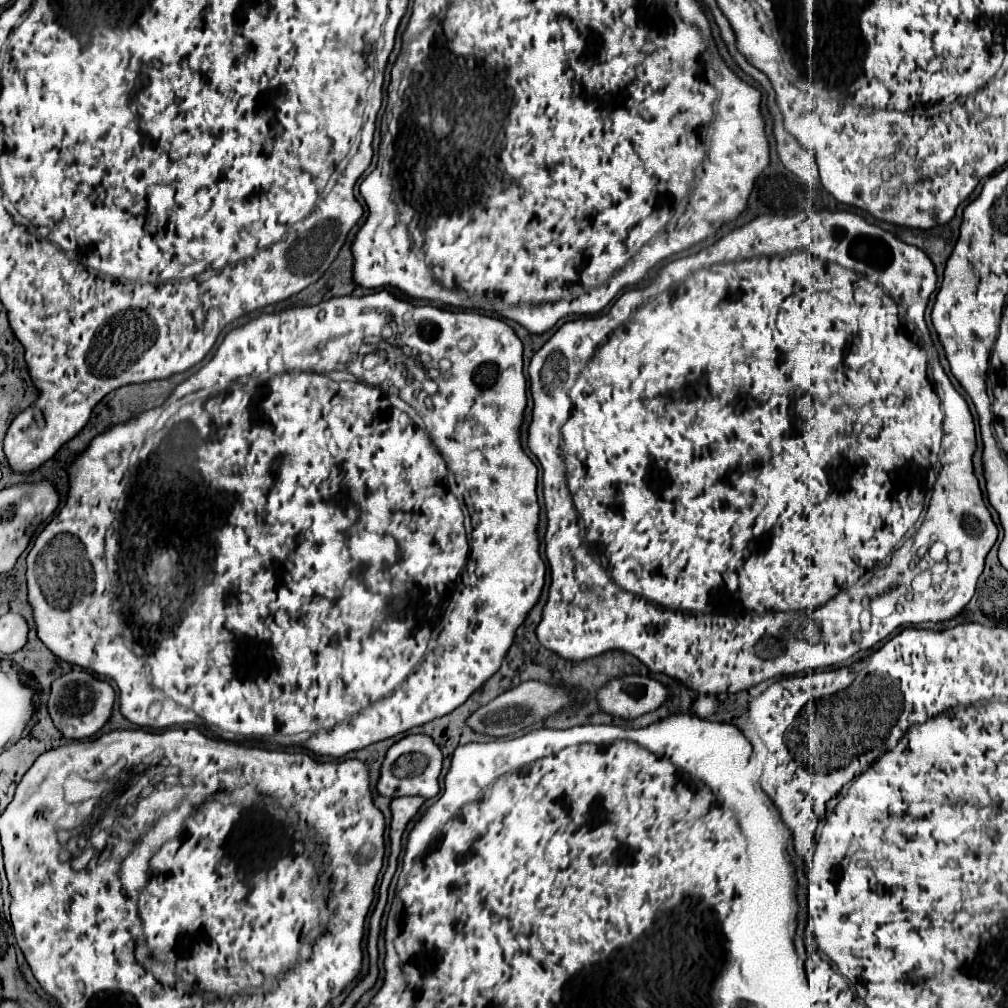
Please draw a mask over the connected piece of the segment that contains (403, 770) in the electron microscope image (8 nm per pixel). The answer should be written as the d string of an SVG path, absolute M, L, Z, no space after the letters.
M410 734L398 740L386 754L382 762L382 776L378 782L378 792L382 796L422 796L434 798L440 794L440 774L442 774L444 754L440 746L426 734Z

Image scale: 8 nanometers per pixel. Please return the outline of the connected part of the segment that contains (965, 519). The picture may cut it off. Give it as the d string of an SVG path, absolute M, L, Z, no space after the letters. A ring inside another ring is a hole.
M806 210L806 212L800 212L800 214L794 214L794 216L758 216L758 218L756 218L756 220L752 220L752 222L748 222L748 224L746 224L746 226L742 226L742 228L738 228L738 230L732 230L732 232L730 232L730 234L728 234L728 236L724 236L724 238L722 238L722 240L718 240L718 242L716 242L716 244L714 244L714 246L708 246L708 248L706 248L706 250L702 250L702 252L698 252L698 254L696 254L696 256L688 256L688 258L680 258L680 260L676 260L676 262L672 262L672 264L668 264L668 266L666 266L666 268L662 268L662 272L660 272L660 276L658 276L658 278L656 278L656 280L654 280L654 284L652 284L652 286L648 286L648 288L644 288L644 290L633 290L633 289L632 289L632 290L626 290L626 291L625 291L625 292L624 292L624 293L623 293L623 294L622 294L622 298L620 298L620 300L616 300L616 302L614 302L614 304L612 304L612 308L610 308L610 310L608 310L608 316L606 316L606 314L604 314L604 316L598 316L598 318L590 318L590 320L574 320L574 322L566 322L566 324L562 324L562 326L560 326L560 328L558 328L558 332L556 332L556 334L554 334L554 336L552 336L552 338L550 338L550 340L548 340L548 342L546 342L546 344L544 344L544 346L542 346L542 348L540 348L540 350L538 350L538 352L536 352L536 354L534 354L534 358L532 358L532 362L530 362L530 368L528 368L528 376L530 376L530 394L532 394L532 400L534 400L534 408L532 408L532 422L530 422L530 426L528 426L528 448L530 448L530 450L532 450L532 452L534 452L534 454L536 454L536 458L538 458L538 460L540 460L540 464L542 464L542 470L544 470L544 504L546 504L546 518L548 518L548 526L546 526L546 536L544 536L544 540L546 540L546 558L548 558L548 562L550 562L550 576L552 576L552 586L550 586L550 594L548 594L548 602L546 602L546 606L544 606L544 610L542 610L542 620L540 620L540 624L538 624L538 628L536 628L536 636L538 636L538 640L540 640L540 644L542 644L542 646L544 646L544 648L548 648L548 650L552 650L552 652L556 652L556 654L558 654L558 656L562 656L562 658L566 658L566 660L586 660L586 658L592 658L592 656L598 656L598 654L602 654L602 652L608 652L608 650L624 650L624 652L630 652L630 654L632 654L632 656L636 656L636 658L638 658L638 660L642 660L642 662L644 662L644 664L646 664L646 666L648 666L648 668L650 668L650 670L652 670L652 672L662 672L662 674L668 674L668 676L672 676L672 678L678 678L678 680L680 680L680 682L684 682L684 684L686 684L686 686L690 686L690 688L692 688L692 690L698 690L698 692L704 692L704 694L720 694L720 692L730 692L730 694L734 694L734 692L740 692L740 690L748 690L748 688L750 688L750 686L756 686L756 684L760 684L760 682L764 682L764 680L768 680L768 678L776 678L776 676L788 676L788 674L798 674L798 672L804 672L804 670L816 670L816 668L822 668L822 666L830 666L830 664L838 664L838 662L844 662L844 660L848 660L848 658L852 658L852 656L854 656L854 654L858 654L858 652L860 652L860 650L868 650L868 648L872 648L872 646L874 646L874 644L878 644L878 642L880 642L880 640L884 640L884 638L888 638L888 636L890 636L890 634L892 634L892 632L894 632L894 630L896 630L896 628L898 628L898 626L914 626L914 624L922 624L922 622L940 622L940 620L948 620L948 618L952 618L952 616L956 616L956 614L958 614L958 612L960 612L960 610L962 610L962 608L964 608L964 606L966 606L966 604L968 604L968 602L970 602L970 598L972 598L972 594L974 594L974 590L976 590L976 582L978 582L978 578L980 578L980 574L982 574L982 570L984 570L984 560L986 560L986 554L988 554L988 552L990 552L990 548L992 548L992 546L994 546L994 542L996 542L996 536L998 536L998 528L996 528L996 524L994 524L994 522L992 522L992 518L990 518L990 512L988 512L988 508L986 508L986 504L984 504L984 500L982 500L982 492L980 492L980 486L978 486L978 478L976 478L976 476L974 476L974 468L972 468L972 454L974 454L974 450L976 450L976 436L974 436L974 418L972 418L972 414L970 414L970 408L968 408L968 404L966 404L966 400L964 400L964 398L962 398L962 396L960 396L960 394L958 394L958 392L956 392L956 390L954 390L954 386L952 386L952 384L950 384L950 380L948 380L948 376L946 376L946 374L944 374L944 370L942 370L942 368L940 368L940 364L938 364L938 358L936 358L936 350L934 350L934 346L932 346L932 340L930 340L930 334L928 334L928 328L926 328L926 322L924 322L924 310L926 310L926 304L928 304L928 298L930 298L930 294L932 294L932 292L934 292L934 288L936 288L936 272L934 272L934 264L932 264L932 262L930 262L930 258L928 258L928 256L926 256L926 254L924 254L924 252L922 252L922 250L920 250L920 248L916 248L916 246L910 246L910 244L904 244L904 242L902 242L902 240L898 240L898 238L896 238L896 236L894 236L894 234L890 234L890 232L886 232L886 230L882 230L882 228L878 228L878 226L874 226L874 224L868 224L868 222L866 222L866 220L864 220L864 218L862 218L862 216L858 216L858 214L852 214L852 212L812 212L812 210ZM928 454L934 454L934 456L938 456L938 468L936 468L936 472L934 472L934 476L926 476L926 481L925 481L925 480L924 480L924 479L922 479L922 480L921 480L921 481L920 481L920 480L918 480L918 484L920 484L920 486L922 486L922 488L924 488L924 492L926 492L926 496L924 496L924 508L922 508L922 512L920 512L920 516L916 516L916 514L914 514L914 512L916 512L916 510L912 510L912 508L910 508L910 500L908 500L908 490L906 490L906 486L904 486L904 470L906 470L906 462L908 462L908 456L910 456L910 458L918 458L918 456L920 456L920 458L922 458L922 456L926 456L926 458L930 458L930 456L928 456ZM666 520L670 520L670 528L662 528L662 524L666 524ZM920 526L922 526L922 528L924 528L924 530L928 530L928 532L930 532L930 534L934 534L934 536L936 536L936 542L937 542L937 541L938 541L938 540L940 540L940 542L942 542L942 543L944 543L944 544L946 544L946 548L948 548L948 552L952 552L952 550L958 550L958 552L960 552L960 562L956 562L956 564L948 564L948 570L946 570L946 574L944 574L944 580L942 580L942 584L938 584L938 588L932 588L932 590L930 590L930 592L928 592L928 594L914 594L914 596L912 596L912 600L904 600L904 602L902 602L902 604L900 604L900 606L898 606L898 608L896 608L896 610L894 610L894 612L892 612L892 614L888 614L888 616L884 616L884 618L878 618L878 616L874 616L874 614L872 614L872 608L870 608L870 604L871 604L871 603L872 603L872 601L873 601L873 600L875 600L875 599L877 599L877 598L878 598L878 597L880 597L880 596L881 596L881 594L882 594L882 595L883 595L883 594L885 594L885 593L887 593L887 592L889 592L889 591L891 591L891 590L892 590L892 588L893 588L893 585L894 585L894 584L895 584L895 583L896 583L896 582L897 582L897 580L899 580L899 578L897 578L897 577L898 577L898 576L900 576L900 575L901 575L901 574L903 574L903 572L904 572L904 571L903 571L903 570L904 570L904 569L909 569L909 567L910 567L910 564L911 564L911 562L912 562L912 555L905 555L905 549L904 549L904 550L903 550L903 547L902 547L902 545L903 545L903 542L904 542L904 539L905 539L905 535L906 535L906 533L907 533L907 532L908 532L908 530L909 530L909 529L912 529L912 528L919 528L919 530L918 530L918 531L917 531L917 532L916 532L916 533L915 533L915 534L914 534L914 535L913 535L913 537L911 537L911 538L910 538L910 539L908 539L908 540L907 540L907 541L906 541L906 542L905 542L905 543L904 543L904 545L913 545L913 550L916 550L916 551L917 551L917 549L916 549L916 548L917 548L917 546L918 546L918 545L919 545L919 544L934 544L934 543L935 543L935 542L926 542L926 540L924 540L924 538L920 538L920 536L916 536L916 534L918 534L918 532L920 532ZM560 538L572 538L572 540L564 540L564 542L568 542L568 546L572 546L572 544L574 544L574 546L578 546L578 544L580 544L580 546L582 546L582 542L586 542L586 544L590 544L590 546L592 546L592 554L560 554ZM864 614L870 614L870 620L864 620L864 622L862 622L862 618L864 618Z

